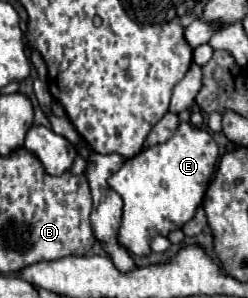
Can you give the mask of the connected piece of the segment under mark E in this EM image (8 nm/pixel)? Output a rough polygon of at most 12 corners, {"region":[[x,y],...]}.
{"region":[[179,123],[109,179],[119,243],[149,255],[203,203],[219,147]]}

